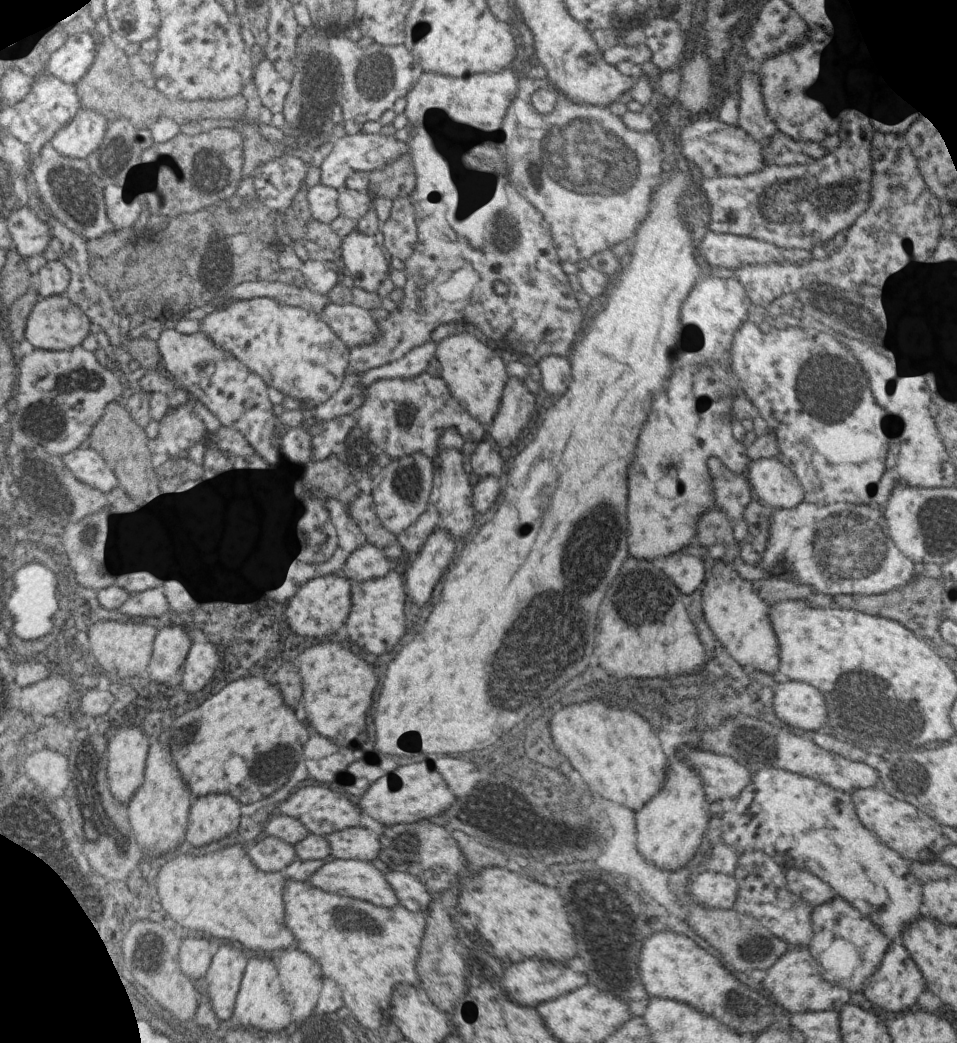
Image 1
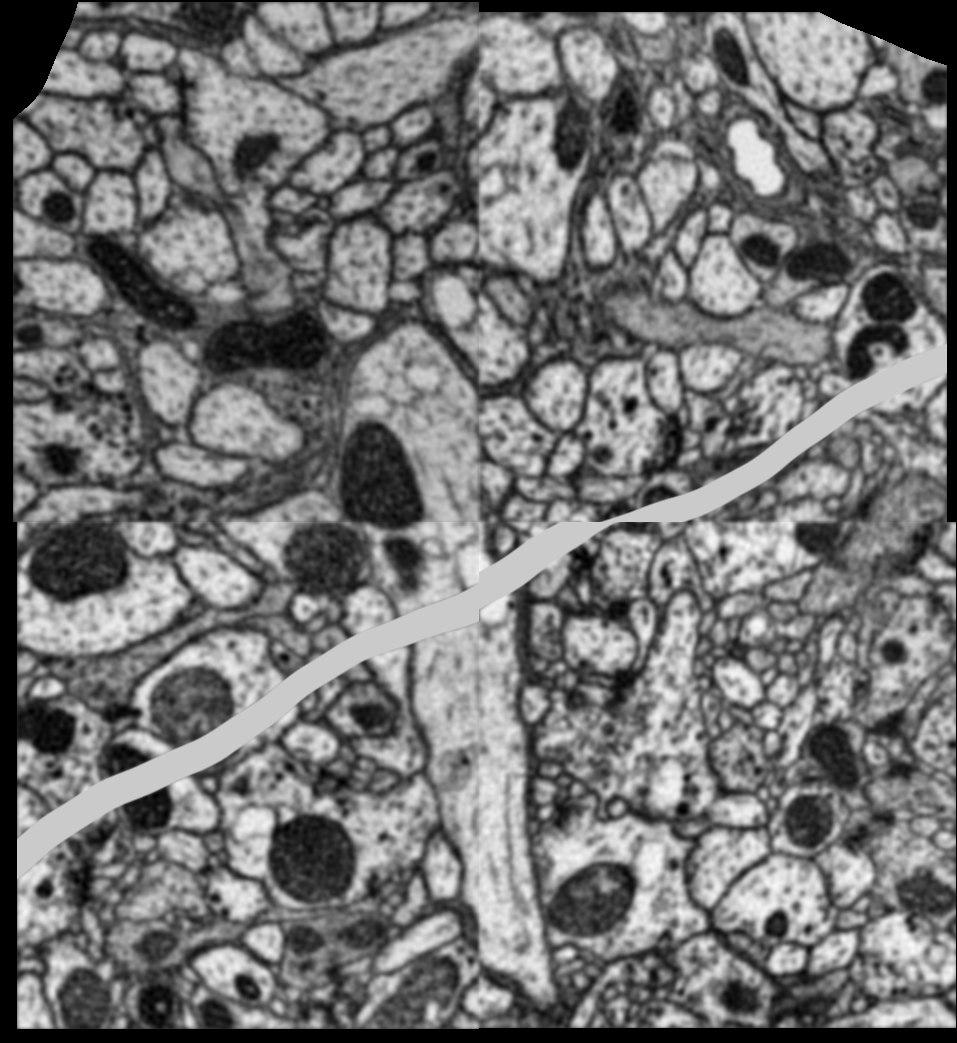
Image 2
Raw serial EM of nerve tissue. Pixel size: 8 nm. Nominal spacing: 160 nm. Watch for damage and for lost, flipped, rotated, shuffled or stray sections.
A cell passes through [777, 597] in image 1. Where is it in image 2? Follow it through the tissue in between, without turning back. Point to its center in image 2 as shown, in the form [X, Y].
[299, 641]

